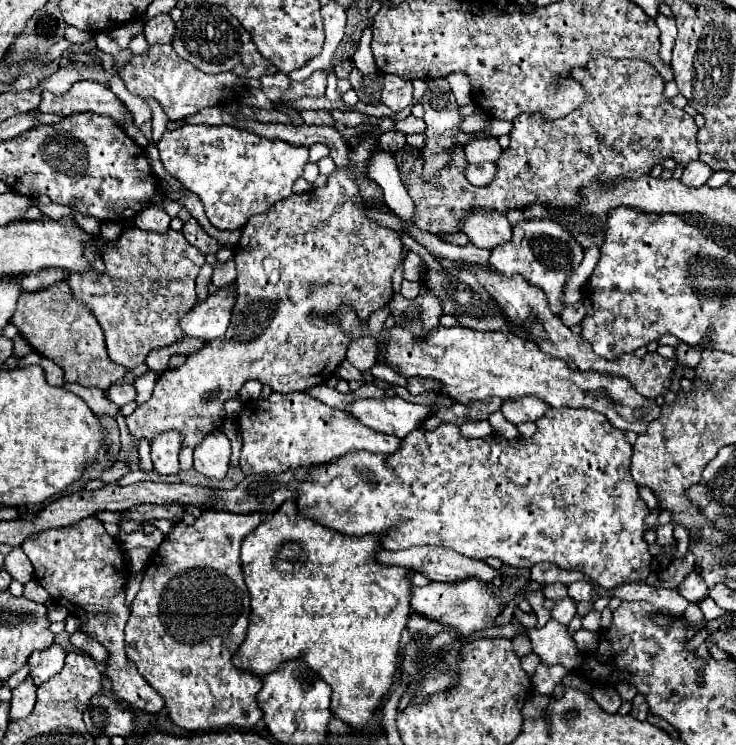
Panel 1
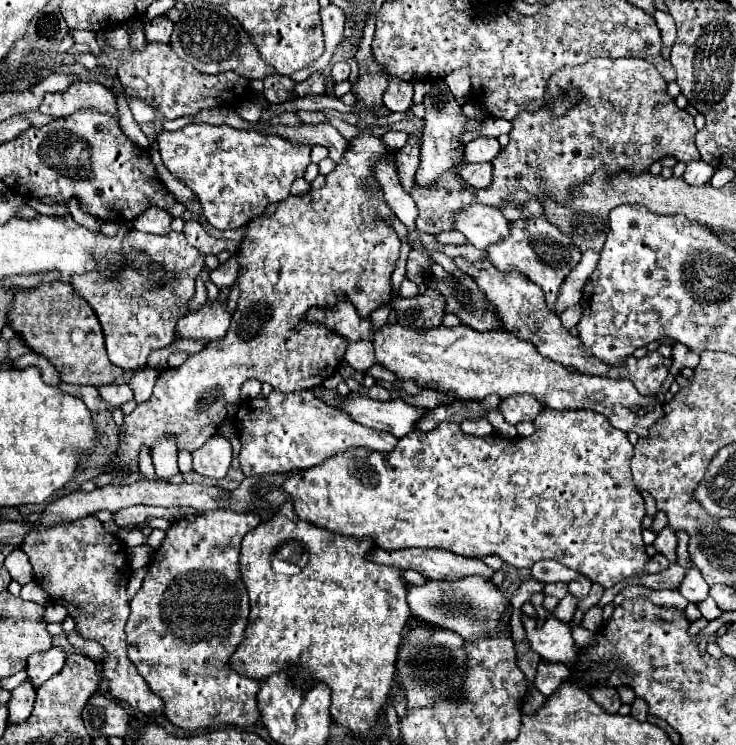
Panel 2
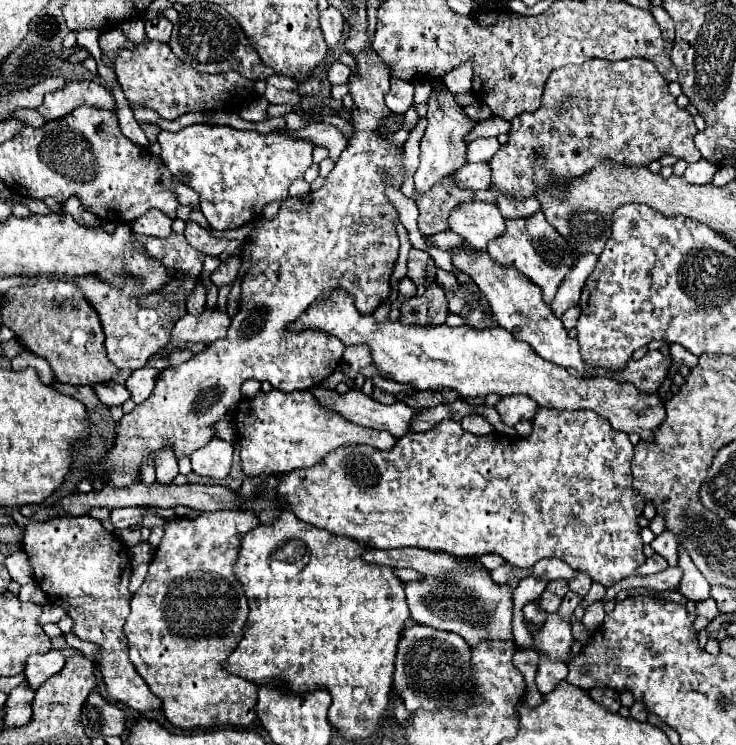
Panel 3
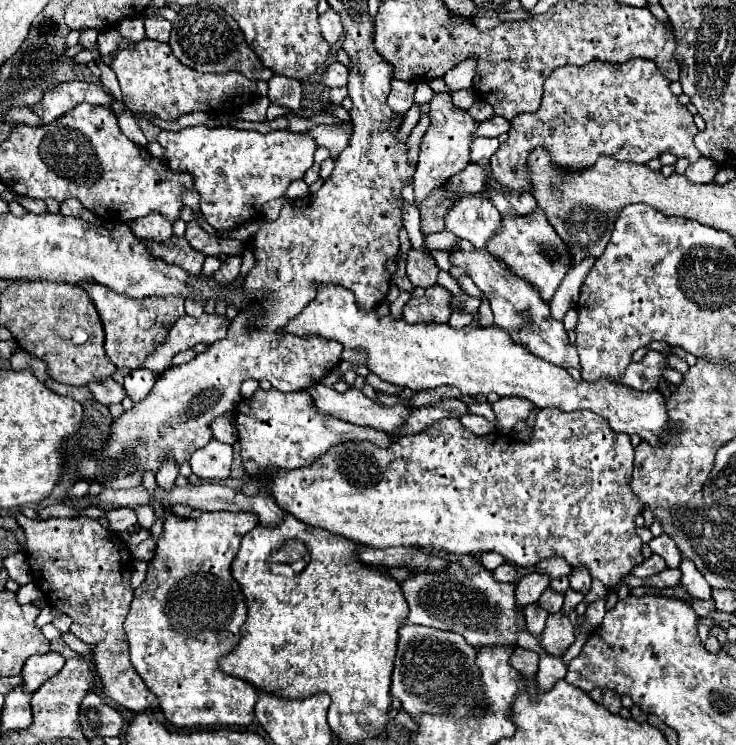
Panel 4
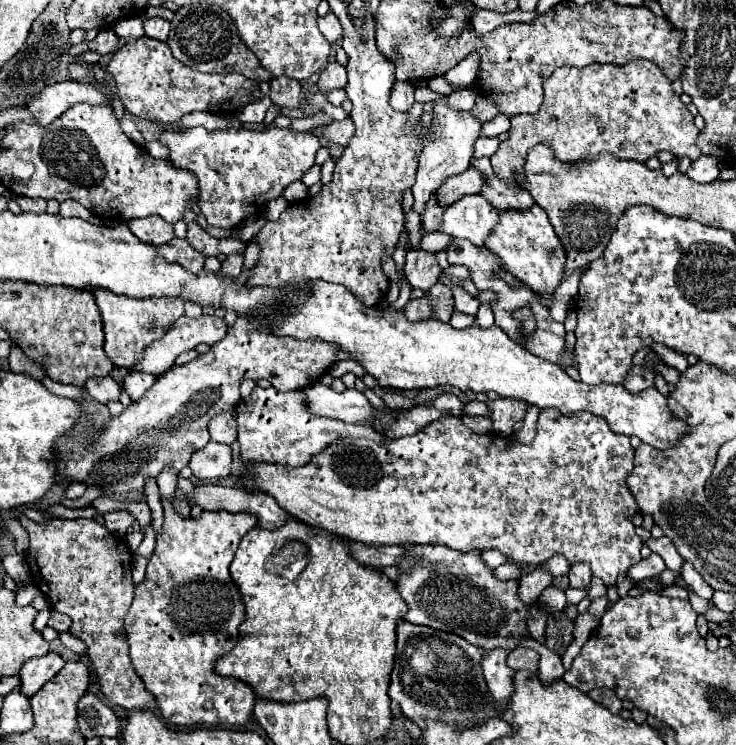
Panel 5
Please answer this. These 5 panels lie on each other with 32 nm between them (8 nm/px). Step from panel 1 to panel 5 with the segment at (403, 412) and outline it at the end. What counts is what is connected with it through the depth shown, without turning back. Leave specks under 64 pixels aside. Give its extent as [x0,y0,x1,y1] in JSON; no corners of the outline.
[304,382,404,430]

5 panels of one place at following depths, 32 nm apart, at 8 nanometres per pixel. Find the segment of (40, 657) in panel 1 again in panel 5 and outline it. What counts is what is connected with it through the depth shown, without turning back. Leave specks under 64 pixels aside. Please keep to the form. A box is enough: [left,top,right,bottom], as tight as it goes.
[20,652,64,696]

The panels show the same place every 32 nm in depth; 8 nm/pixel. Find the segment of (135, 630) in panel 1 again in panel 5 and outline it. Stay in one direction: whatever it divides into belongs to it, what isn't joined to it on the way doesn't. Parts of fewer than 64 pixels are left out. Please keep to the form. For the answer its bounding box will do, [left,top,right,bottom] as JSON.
[126,468,256,726]

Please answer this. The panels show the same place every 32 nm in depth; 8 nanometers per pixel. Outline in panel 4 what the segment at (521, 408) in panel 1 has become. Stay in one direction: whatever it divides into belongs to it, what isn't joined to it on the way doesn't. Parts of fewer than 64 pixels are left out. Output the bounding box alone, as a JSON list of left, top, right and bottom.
[492,398,536,434]

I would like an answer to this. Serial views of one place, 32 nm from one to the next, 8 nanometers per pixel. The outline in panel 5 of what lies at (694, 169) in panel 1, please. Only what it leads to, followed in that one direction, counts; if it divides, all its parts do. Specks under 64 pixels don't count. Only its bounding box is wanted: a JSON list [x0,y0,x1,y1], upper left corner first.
[686,154,720,184]

